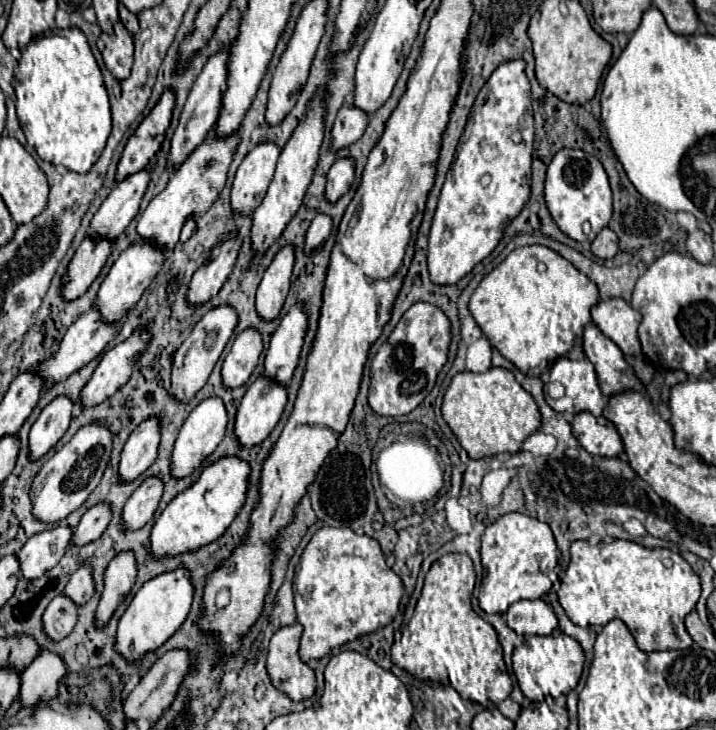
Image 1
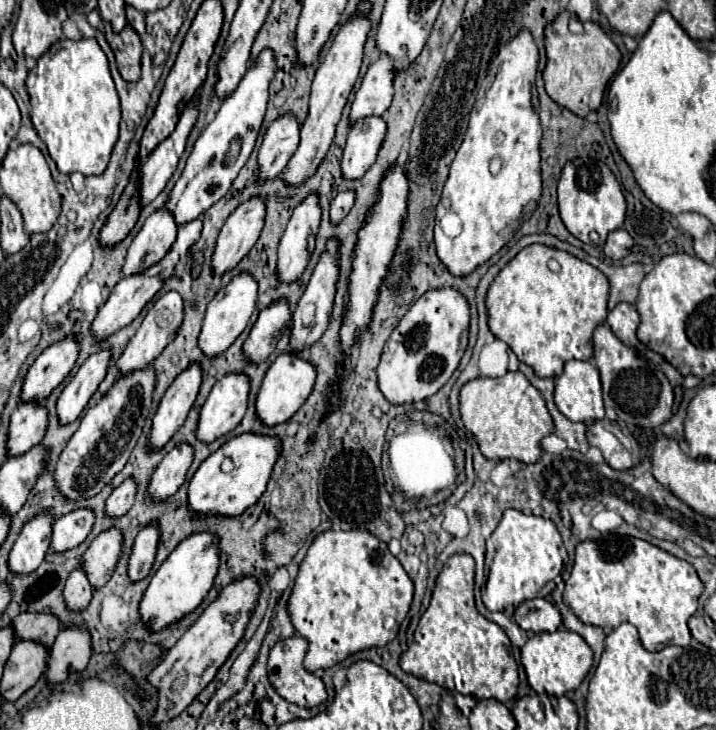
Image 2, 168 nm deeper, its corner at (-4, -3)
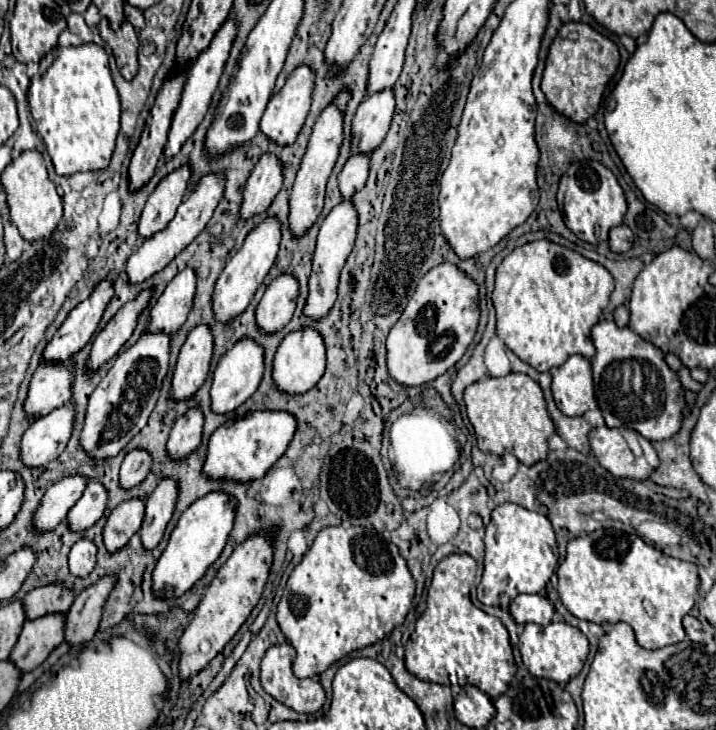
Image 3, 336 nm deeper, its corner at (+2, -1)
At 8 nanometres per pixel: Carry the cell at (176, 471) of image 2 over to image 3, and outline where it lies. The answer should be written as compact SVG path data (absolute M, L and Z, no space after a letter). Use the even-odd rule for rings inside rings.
M199 407L187 409L173 425L171 437L167 443L169 455L173 459L185 459L201 443L203 435L203 411Z

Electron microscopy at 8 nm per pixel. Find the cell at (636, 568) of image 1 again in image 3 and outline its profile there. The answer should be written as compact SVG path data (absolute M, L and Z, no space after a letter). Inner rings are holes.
M597 529L585 537L571 539L567 543L565 561L557 569L557 577L559 597L575 617L591 623L625 621L633 627L637 643L645 649L661 649L685 639L681 619L693 609L699 589L699 575L695 563L669 557L653 545L647 545L639 535L629 535L617 529Z

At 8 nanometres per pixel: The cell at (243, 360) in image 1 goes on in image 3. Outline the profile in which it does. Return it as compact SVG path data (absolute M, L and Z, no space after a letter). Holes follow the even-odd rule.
M279 275L267 287L259 307L257 323L265 333L283 329L295 311L295 299L299 297L299 283L295 275Z

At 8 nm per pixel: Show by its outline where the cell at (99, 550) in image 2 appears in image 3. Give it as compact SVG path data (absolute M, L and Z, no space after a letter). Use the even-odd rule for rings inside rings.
M129 499L125 503L119 503L103 529L105 545L109 551L117 551L119 547L125 547L127 541L141 529L145 517L145 499Z

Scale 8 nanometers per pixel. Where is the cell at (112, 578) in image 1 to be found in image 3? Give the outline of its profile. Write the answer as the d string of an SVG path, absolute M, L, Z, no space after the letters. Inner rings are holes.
M161 479L161 483L155 487L155 491L147 497L145 521L139 531L145 549L153 549L161 541L165 527L175 511L177 495L179 495L177 481L175 479Z

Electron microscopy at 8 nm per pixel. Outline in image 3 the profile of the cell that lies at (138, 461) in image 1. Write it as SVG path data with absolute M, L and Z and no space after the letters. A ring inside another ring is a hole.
M197 325L185 345L181 347L175 373L173 373L173 385L171 385L171 397L173 399L191 399L195 391L205 383L209 365L213 357L213 333L209 325Z

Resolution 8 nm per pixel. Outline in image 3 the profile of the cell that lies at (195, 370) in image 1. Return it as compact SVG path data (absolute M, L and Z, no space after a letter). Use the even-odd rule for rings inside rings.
M267 215L259 225L255 225L249 231L249 235L245 237L241 249L237 253L233 253L233 257L229 259L227 267L223 269L223 273L221 273L221 277L215 285L213 313L219 321L227 323L227 321L231 321L233 317L237 317L245 311L245 307L253 299L257 287L263 283L265 275L269 273L269 269L275 263L279 243L281 243L281 221L275 215Z

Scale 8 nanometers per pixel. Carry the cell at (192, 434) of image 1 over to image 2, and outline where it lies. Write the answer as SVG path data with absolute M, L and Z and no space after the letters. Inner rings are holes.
M225 375L211 389L199 413L195 437L213 443L233 431L247 411L249 379L245 375Z

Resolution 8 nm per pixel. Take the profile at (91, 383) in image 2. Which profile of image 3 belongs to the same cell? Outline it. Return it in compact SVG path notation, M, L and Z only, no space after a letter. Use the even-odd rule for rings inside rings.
M143 289L133 301L125 303L115 313L115 317L105 325L105 329L93 341L91 357L89 357L89 363L87 363L89 369L97 369L105 361L109 361L113 355L117 355L117 351L131 337L131 333L137 325L137 319L141 315L141 311L147 309L151 297L153 297L153 289Z

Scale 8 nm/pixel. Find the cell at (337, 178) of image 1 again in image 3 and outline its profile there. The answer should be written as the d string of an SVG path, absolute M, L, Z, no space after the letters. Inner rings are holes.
M393 89L369 95L353 119L353 153L371 153L385 139L395 111Z

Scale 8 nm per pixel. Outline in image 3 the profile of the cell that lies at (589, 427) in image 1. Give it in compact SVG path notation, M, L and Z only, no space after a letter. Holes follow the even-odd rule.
M593 429L589 433L589 445L595 457L599 459L601 467L605 467L615 477L645 481L653 475L653 469L657 469L659 465L657 451L651 441L643 437L643 455L635 457L619 429Z

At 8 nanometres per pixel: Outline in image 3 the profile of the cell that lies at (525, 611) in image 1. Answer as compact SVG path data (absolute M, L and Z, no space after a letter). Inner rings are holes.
M517 595L511 603L511 615L519 625L525 623L537 623L537 625L549 625L555 609L553 603L547 597L541 595Z

